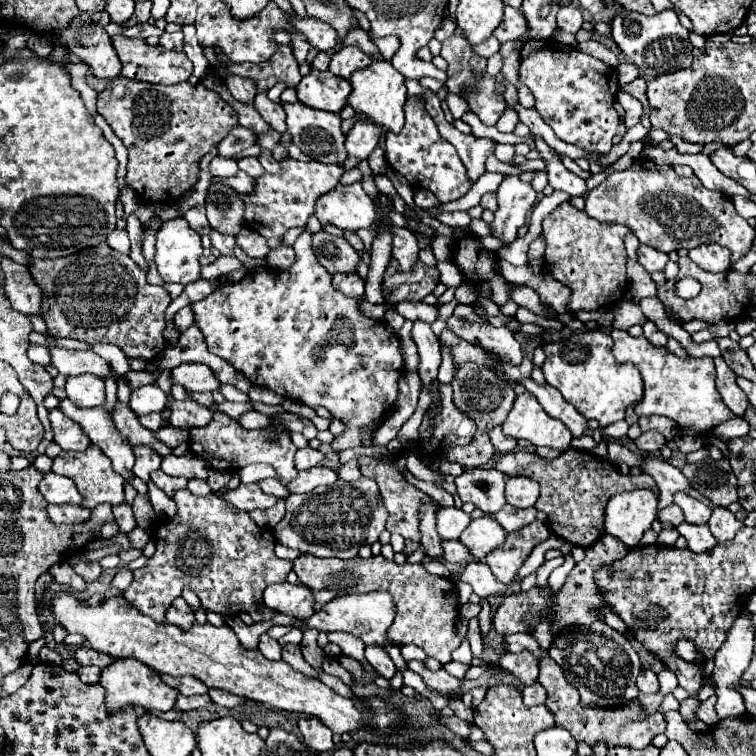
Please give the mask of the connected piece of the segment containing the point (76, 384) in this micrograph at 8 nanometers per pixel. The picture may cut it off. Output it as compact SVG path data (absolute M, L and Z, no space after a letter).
M77 375L77 377L67 377L65 383L67 397L71 399L73 405L77 407L97 407L103 405L105 401L105 383L101 377L93 375Z

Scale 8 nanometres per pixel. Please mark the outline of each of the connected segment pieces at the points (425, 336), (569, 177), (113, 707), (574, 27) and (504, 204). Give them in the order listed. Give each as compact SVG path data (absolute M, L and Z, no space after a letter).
M425 321L413 323L413 339L421 357L419 377L421 383L427 387L437 377L437 369L441 365L441 345L437 335L431 331L431 325L425 325Z
M535 137L535 147L541 151L541 157L547 161L547 175L549 175L549 185L553 189L559 189L559 191L565 191L569 195L585 195L587 193L587 183L585 179L577 177L575 173L571 173L569 169L563 167L563 163L551 153L551 149L547 145L541 145L539 143L545 143L541 137Z
M117 659L109 667L103 669L99 685L105 689L105 703L111 713L119 713L125 707L141 707L149 711L169 711L175 707L175 697L177 691L169 689L161 677L149 669L149 665L141 665L137 659Z
M561 7L557 15L557 27L567 33L577 33L581 29L583 17L577 7Z
M505 177L497 189L497 197L499 197L499 209L495 211L495 221L491 223L491 227L495 231L495 237L503 239L505 243L511 243L517 239L517 229L525 225L529 211L535 207L537 193L529 183L523 183L519 177Z

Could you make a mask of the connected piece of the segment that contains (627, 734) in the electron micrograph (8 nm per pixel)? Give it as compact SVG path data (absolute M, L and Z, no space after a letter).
M543 655L539 661L539 683L547 691L547 707L555 713L555 723L559 727L567 729L577 741L585 741L591 747L595 743L603 741L603 743L607 743L607 747L645 749L647 745L651 745L655 735L665 733L665 715L661 711L657 711L647 717L639 699L633 699L629 705L617 705L617 707L609 707L609 709L601 709L595 705L583 705L577 689L573 689L573 685L569 685L563 669L547 655Z

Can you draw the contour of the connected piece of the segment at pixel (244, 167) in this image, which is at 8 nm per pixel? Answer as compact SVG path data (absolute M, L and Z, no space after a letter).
M245 157L245 159L239 159L239 163L241 163L241 171L249 173L253 179L259 177L261 171L265 171L265 169L261 167L261 163L257 161L257 157Z

